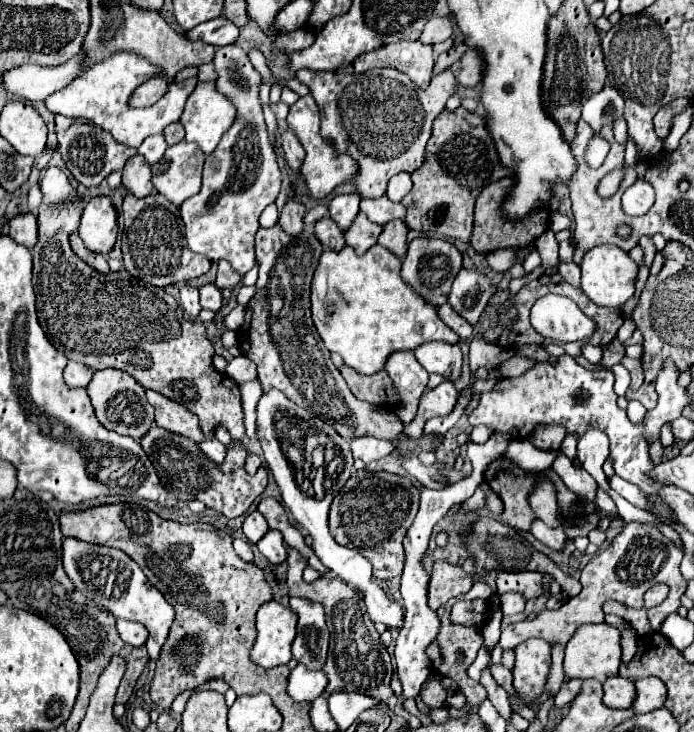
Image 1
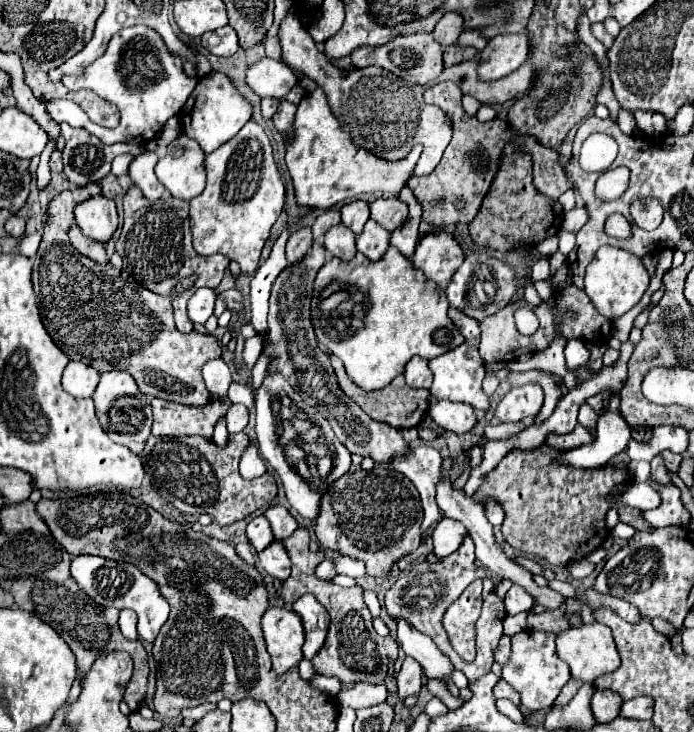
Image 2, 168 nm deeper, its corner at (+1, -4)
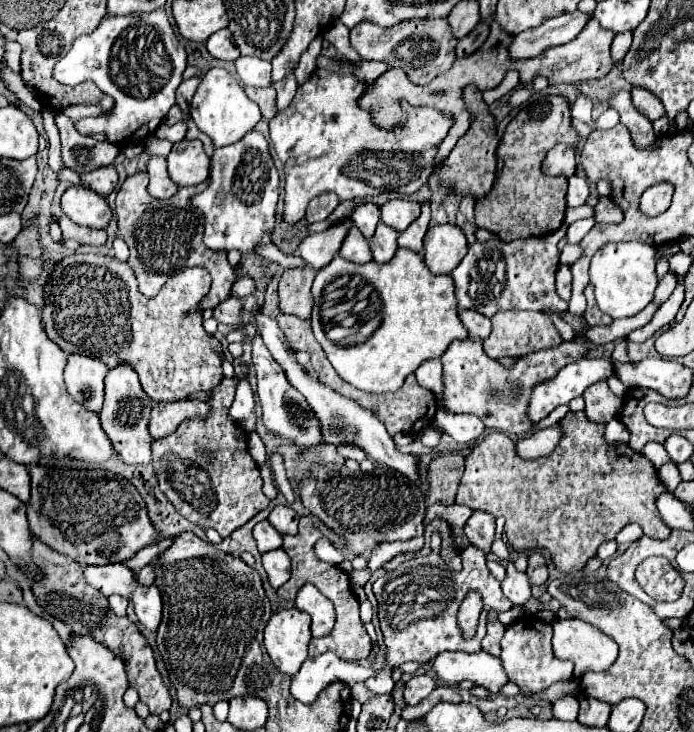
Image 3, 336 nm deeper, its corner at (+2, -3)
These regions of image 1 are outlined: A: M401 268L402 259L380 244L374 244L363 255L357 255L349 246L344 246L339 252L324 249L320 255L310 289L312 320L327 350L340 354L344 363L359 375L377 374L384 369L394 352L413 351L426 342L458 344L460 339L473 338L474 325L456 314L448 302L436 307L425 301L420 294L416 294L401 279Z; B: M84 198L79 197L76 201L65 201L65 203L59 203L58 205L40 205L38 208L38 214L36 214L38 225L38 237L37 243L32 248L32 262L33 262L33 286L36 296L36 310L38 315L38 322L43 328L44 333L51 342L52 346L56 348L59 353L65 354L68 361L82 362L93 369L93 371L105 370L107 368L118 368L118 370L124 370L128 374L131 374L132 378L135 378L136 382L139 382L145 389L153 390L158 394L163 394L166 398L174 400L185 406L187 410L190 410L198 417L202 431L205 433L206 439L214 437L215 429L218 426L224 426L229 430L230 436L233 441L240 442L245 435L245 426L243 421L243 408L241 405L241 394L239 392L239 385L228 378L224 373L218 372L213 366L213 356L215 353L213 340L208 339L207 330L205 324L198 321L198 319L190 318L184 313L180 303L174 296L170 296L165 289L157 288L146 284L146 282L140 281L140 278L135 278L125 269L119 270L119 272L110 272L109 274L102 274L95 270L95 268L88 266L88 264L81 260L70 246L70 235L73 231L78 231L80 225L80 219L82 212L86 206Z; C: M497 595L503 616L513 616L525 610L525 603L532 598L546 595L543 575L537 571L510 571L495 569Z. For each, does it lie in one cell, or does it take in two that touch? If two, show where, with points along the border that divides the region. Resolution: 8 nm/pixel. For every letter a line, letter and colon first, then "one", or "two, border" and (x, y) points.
A: two, border (438, 307), (438, 316), (460, 338)
B: one
C: two, border (498, 595), (506, 591), (519, 591), (527, 599)

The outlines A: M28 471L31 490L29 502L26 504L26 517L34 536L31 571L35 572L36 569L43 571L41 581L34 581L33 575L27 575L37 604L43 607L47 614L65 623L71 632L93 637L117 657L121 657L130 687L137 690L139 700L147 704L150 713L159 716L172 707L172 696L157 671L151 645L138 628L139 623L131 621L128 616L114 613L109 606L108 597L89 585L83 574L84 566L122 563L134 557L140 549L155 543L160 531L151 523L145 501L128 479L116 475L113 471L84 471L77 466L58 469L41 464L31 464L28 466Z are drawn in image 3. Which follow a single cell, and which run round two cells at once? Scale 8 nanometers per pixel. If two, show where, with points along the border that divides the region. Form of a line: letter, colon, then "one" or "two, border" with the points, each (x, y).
A: two, border (34, 538), (38, 538), (51, 548), (70, 556), (83, 566)

